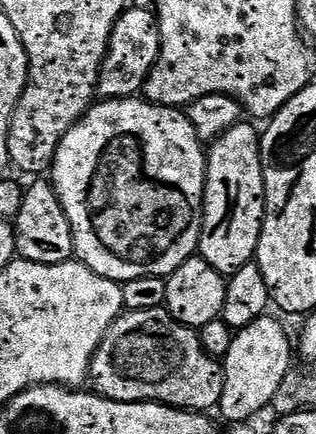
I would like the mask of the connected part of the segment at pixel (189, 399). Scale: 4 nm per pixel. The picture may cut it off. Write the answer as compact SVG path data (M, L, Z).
M168 309L130 310L122 313L103 336L89 364L92 389L103 398L116 402L162 402L179 410L209 412L220 403L225 371L222 363L212 358L201 343L196 329L182 326L169 315Z

